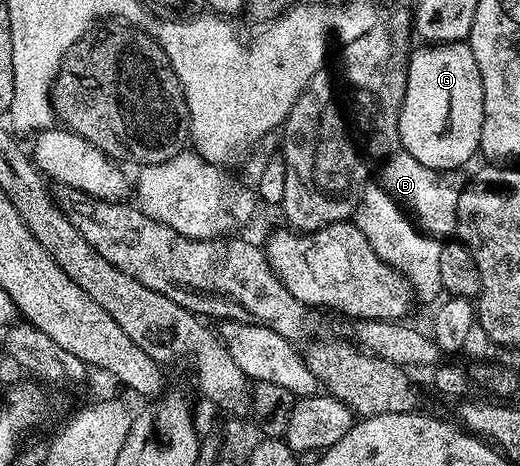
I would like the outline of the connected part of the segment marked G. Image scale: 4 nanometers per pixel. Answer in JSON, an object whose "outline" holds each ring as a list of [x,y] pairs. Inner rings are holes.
{"outline":[[[460,42],[458,44],[428,44],[419,46],[412,51],[407,61],[407,85],[405,86],[405,98],[401,106],[401,118],[399,119],[399,143],[402,151],[407,152],[421,166],[436,168],[442,172],[462,169],[462,164],[470,162],[479,152],[479,143],[481,142],[481,122],[485,118],[485,98],[483,97],[483,87],[481,86],[481,70],[477,70],[477,58],[473,58],[473,50],[470,43]]]}

